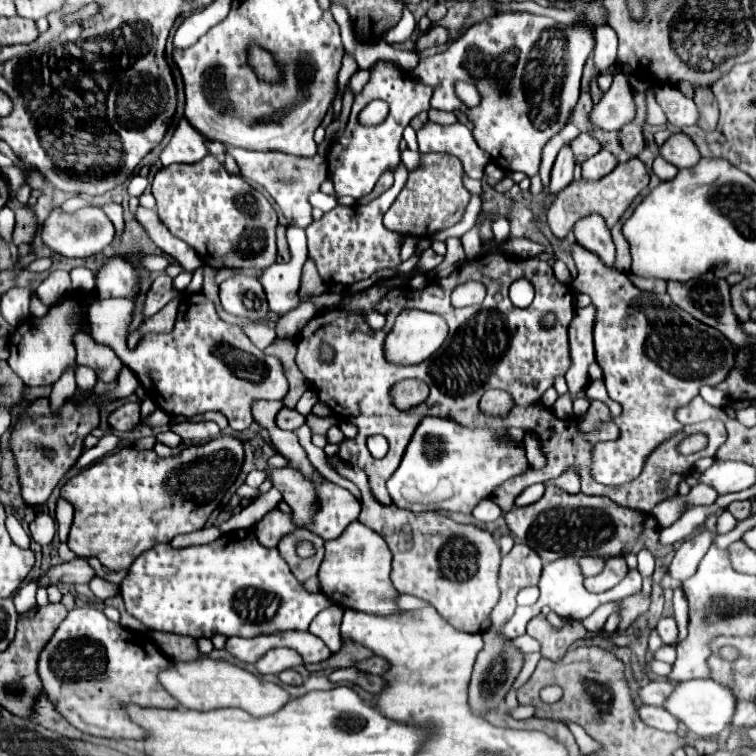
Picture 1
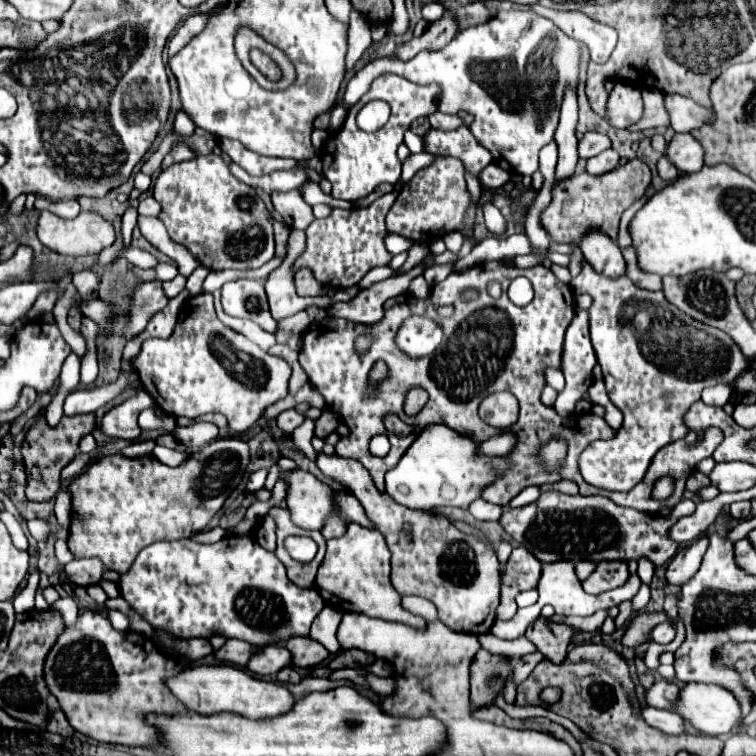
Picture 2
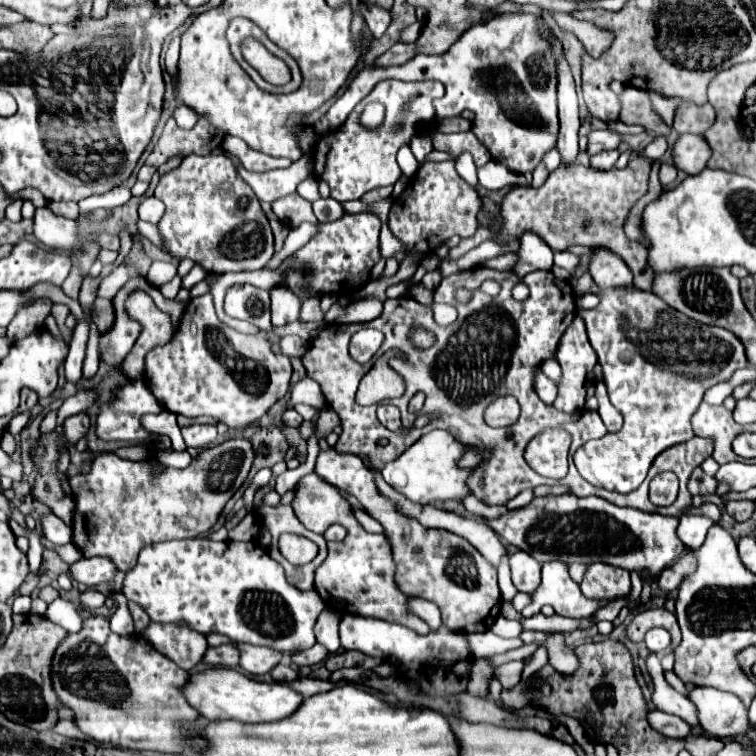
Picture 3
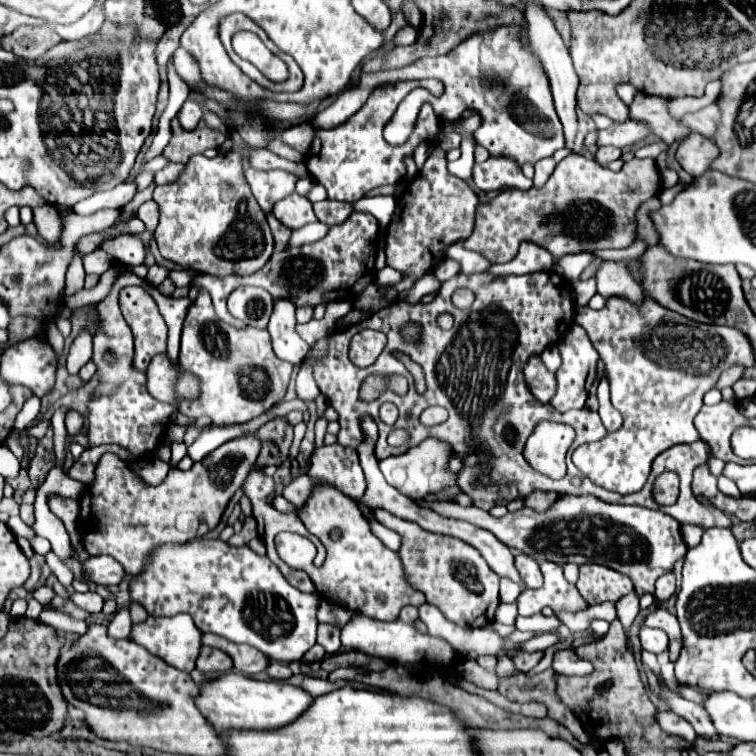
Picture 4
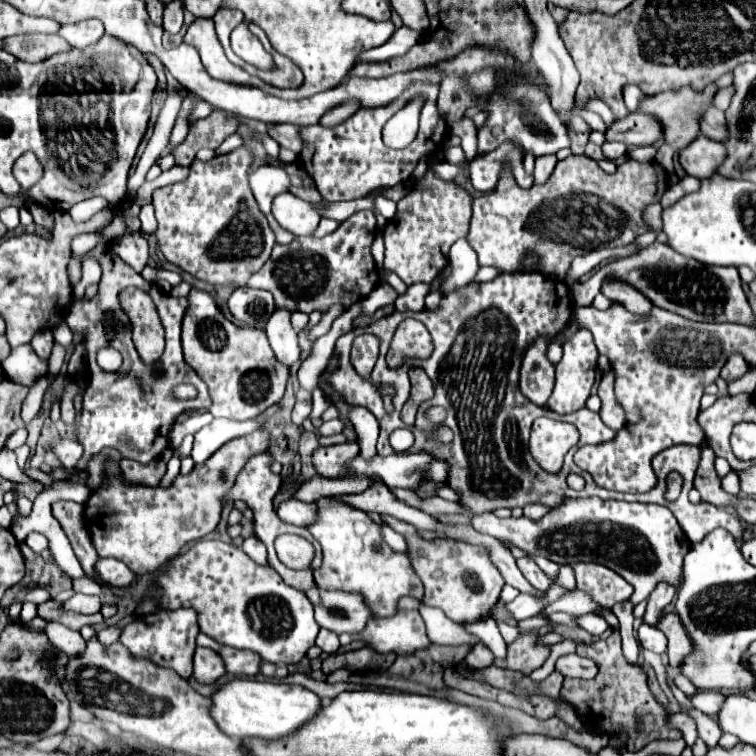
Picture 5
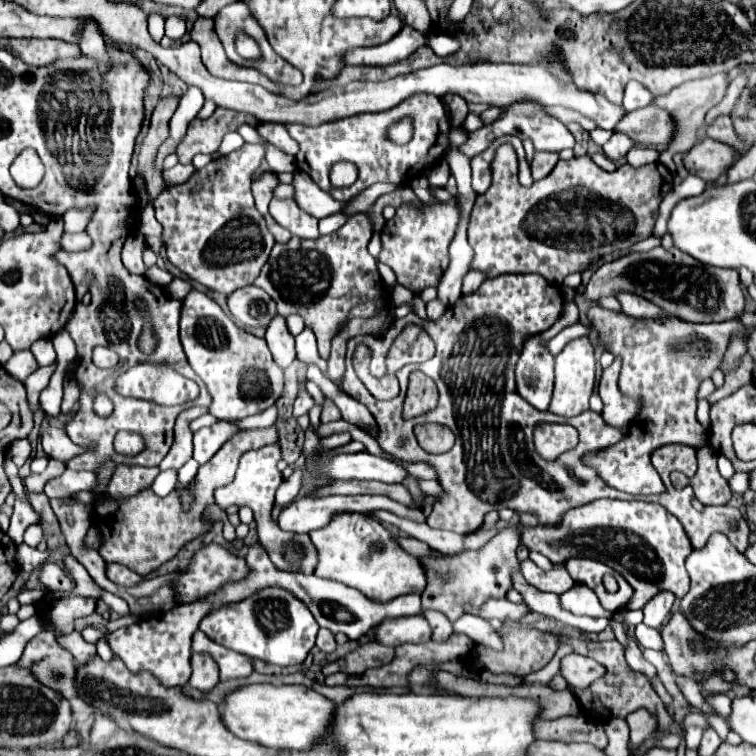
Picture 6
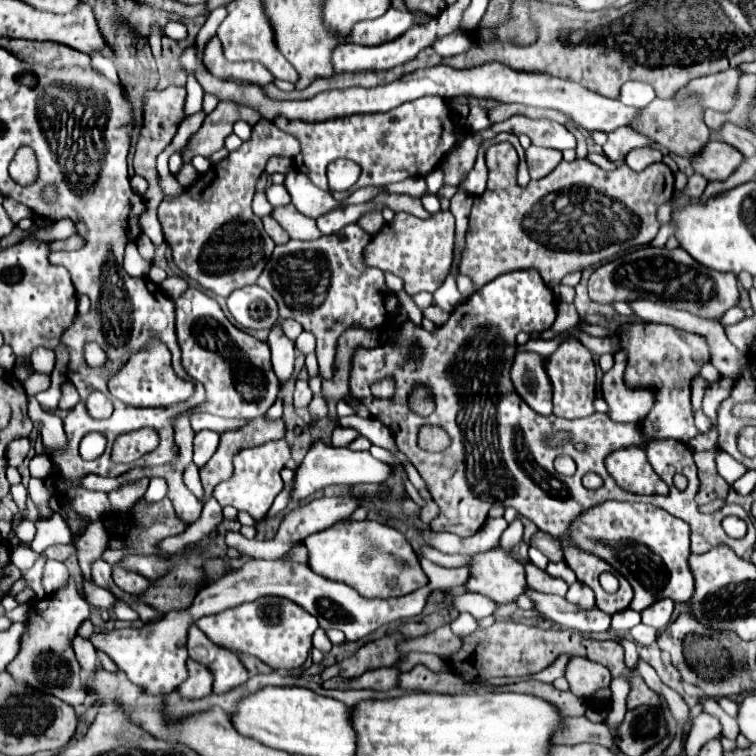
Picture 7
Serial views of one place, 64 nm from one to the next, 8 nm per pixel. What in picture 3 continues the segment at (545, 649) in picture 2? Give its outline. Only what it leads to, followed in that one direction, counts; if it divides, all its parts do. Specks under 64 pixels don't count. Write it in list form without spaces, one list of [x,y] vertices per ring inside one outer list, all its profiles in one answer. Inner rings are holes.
[[[524,630],[520,636],[526,644],[538,644],[546,648],[550,664],[562,672],[562,674],[572,674],[578,668],[578,658],[574,652],[566,646],[564,634],[562,632],[536,632],[536,630]]]

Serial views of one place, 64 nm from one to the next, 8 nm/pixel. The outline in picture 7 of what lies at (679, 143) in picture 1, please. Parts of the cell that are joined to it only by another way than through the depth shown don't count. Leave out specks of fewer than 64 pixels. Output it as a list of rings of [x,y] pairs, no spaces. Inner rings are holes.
[[[714,138],[702,148],[702,152],[696,152],[696,156],[690,158],[692,170],[702,174],[708,182],[726,180],[740,166],[740,162],[742,154],[736,148]]]

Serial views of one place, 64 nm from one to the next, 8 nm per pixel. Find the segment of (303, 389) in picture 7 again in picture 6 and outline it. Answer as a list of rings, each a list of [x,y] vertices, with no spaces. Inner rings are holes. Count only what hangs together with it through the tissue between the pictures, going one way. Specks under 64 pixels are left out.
[[[302,390],[302,392],[298,394],[296,402],[294,402],[294,416],[296,416],[296,418],[300,418],[300,416],[308,414],[308,412],[312,410],[312,406],[314,406],[312,396],[310,396],[306,390]]]

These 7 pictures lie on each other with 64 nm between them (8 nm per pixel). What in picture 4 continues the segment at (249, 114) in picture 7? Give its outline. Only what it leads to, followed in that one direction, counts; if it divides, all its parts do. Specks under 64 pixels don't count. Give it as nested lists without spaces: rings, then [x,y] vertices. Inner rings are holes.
[[[214,112],[203,115],[194,128],[194,134],[184,132],[178,122],[172,120],[172,136],[168,146],[162,150],[162,156],[170,162],[186,164],[194,154],[202,154],[208,148],[220,148],[226,138],[220,138],[220,142],[214,142],[214,138],[222,134],[228,134],[228,126]]]

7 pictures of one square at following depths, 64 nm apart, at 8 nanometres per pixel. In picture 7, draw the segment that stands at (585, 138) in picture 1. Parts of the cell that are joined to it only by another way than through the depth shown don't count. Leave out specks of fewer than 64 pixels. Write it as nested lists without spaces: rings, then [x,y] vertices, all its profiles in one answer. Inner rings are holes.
[[[656,98],[652,104],[640,110],[640,120],[636,124],[628,124],[634,132],[648,136],[654,144],[662,144],[668,152],[676,152],[682,156],[692,156],[702,150],[702,146],[710,140],[710,130],[702,120],[702,110],[696,100],[688,100],[678,104],[676,100],[660,100]]]

